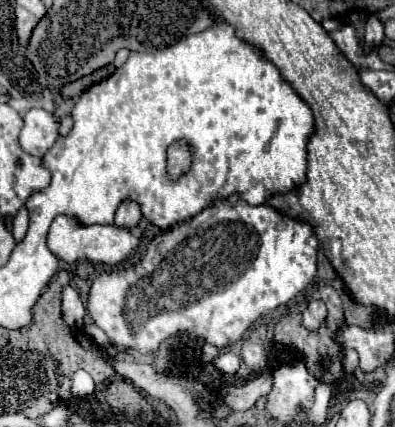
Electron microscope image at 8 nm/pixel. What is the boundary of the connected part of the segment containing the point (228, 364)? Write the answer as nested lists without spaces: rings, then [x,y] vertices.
[[[226,351],[226,353],[222,353],[222,355],[214,361],[214,365],[216,365],[222,373],[236,373],[238,367],[240,367],[240,357],[238,357],[234,351]]]

